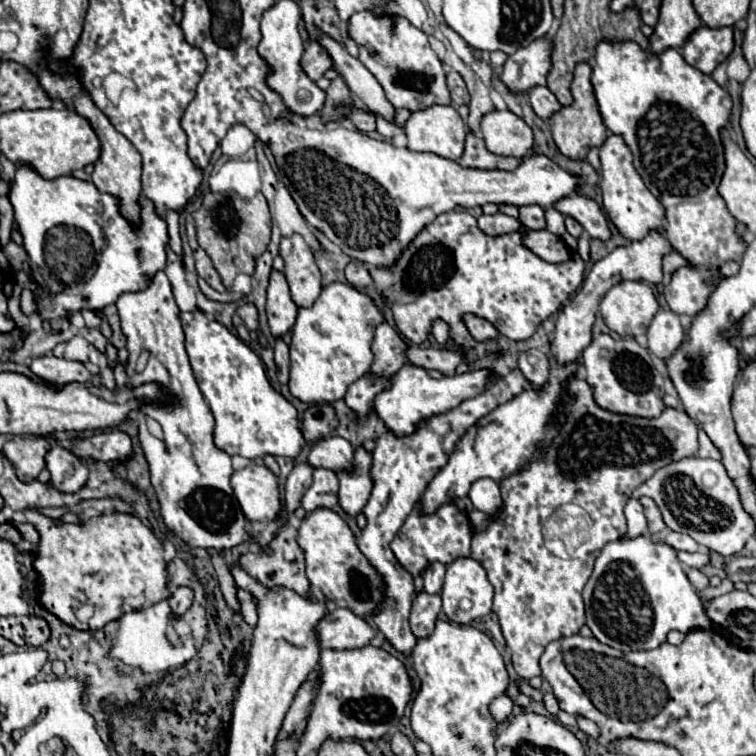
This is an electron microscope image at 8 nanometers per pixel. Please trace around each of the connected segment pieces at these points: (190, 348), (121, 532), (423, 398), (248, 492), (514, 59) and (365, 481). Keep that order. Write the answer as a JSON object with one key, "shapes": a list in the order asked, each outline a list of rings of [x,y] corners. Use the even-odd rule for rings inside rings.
{"shapes":[[[[201,310],[183,312],[181,326],[185,328],[185,348],[191,360],[195,380],[199,384],[199,390],[203,390],[203,398],[207,400],[215,416],[215,444],[231,456],[239,454],[245,458],[255,458],[255,456],[273,454],[273,456],[297,458],[301,448],[305,446],[303,434],[299,430],[297,410],[281,394],[273,390],[273,386],[267,380],[261,358],[249,346],[245,346],[235,334],[231,334],[223,324],[219,324],[217,320],[209,320]]],[[[27,508],[25,518],[27,518],[27,522],[35,524],[35,528],[39,530],[39,536],[41,536],[41,542],[33,550],[33,554],[35,554],[33,568],[41,576],[39,578],[41,604],[49,612],[53,612],[61,622],[65,622],[69,626],[75,626],[79,630],[99,630],[107,622],[117,620],[125,612],[133,610],[129,606],[129,602],[125,602],[125,600],[139,600],[139,608],[143,608],[145,604],[151,606],[151,604],[161,602],[161,600],[171,596],[169,582],[167,582],[167,562],[163,558],[163,544],[153,534],[153,530],[147,528],[137,516],[131,516],[131,514],[125,514],[125,512],[115,512],[115,514],[109,514],[109,516],[91,518],[85,524],[57,526],[51,518],[43,516],[41,512]],[[77,596],[83,596],[83,600],[79,600],[81,604],[85,602],[93,608],[93,616],[89,620],[79,620],[77,618],[75,610],[77,610],[77,606],[81,606],[75,600]]],[[[405,362],[403,370],[399,370],[391,380],[393,380],[391,388],[383,390],[377,396],[375,412],[385,422],[385,426],[391,428],[397,436],[407,436],[407,434],[415,432],[419,422],[423,422],[435,414],[447,412],[447,410],[459,406],[463,400],[481,394],[491,380],[491,370],[487,370],[487,368],[469,370],[463,374],[443,376],[439,380],[433,380],[427,376],[427,372],[423,368],[411,366],[411,362]]],[[[251,464],[231,476],[233,494],[249,522],[275,520],[281,512],[277,476],[265,464]]],[[[543,36],[511,54],[503,66],[501,80],[513,92],[525,92],[531,86],[545,84],[551,70],[553,44]]],[[[363,448],[355,450],[355,464],[351,472],[339,472],[339,504],[349,516],[357,516],[369,500],[373,490],[373,480],[369,478],[371,454]]]]}

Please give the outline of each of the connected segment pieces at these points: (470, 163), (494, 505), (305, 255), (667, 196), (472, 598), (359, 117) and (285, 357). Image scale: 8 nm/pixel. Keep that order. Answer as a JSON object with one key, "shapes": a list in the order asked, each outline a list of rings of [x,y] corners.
{"shapes":[[[[467,134],[463,156],[459,158],[459,164],[465,168],[481,168],[481,170],[515,170],[523,160],[511,158],[511,156],[497,156],[491,154],[479,134]]],[[[479,478],[469,490],[469,498],[477,510],[489,516],[501,510],[501,490],[499,484],[491,478]]],[[[301,234],[281,238],[279,254],[285,260],[285,276],[291,288],[293,302],[299,308],[309,308],[321,294],[321,272],[313,260],[311,248]]],[[[603,40],[597,44],[591,84],[595,88],[597,104],[605,126],[613,134],[621,134],[625,138],[627,146],[633,152],[637,172],[641,174],[645,186],[653,192],[653,196],[657,196],[657,200],[665,208],[667,240],[681,256],[695,264],[695,268],[677,270],[669,286],[665,286],[665,300],[669,308],[677,314],[695,316],[699,310],[705,308],[707,296],[713,290],[713,286],[709,284],[709,280],[715,276],[713,268],[725,264],[727,260],[741,262],[745,252],[743,238],[735,234],[735,218],[729,214],[723,198],[717,192],[725,168],[719,128],[723,128],[729,122],[731,96],[709,74],[703,74],[697,68],[689,66],[679,54],[679,50],[667,48],[661,54],[653,54],[631,40]]],[[[457,558],[447,566],[445,574],[445,584],[441,588],[441,600],[443,600],[443,612],[447,614],[449,620],[459,622],[459,624],[469,624],[471,620],[485,616],[491,612],[493,604],[493,586],[487,580],[485,568],[481,562],[473,558]]],[[[351,108],[351,120],[357,130],[363,130],[363,132],[375,130],[375,118],[369,112],[363,112],[359,108]]],[[[277,338],[275,344],[275,364],[277,364],[277,378],[281,384],[289,382],[289,346],[283,338]]]]}

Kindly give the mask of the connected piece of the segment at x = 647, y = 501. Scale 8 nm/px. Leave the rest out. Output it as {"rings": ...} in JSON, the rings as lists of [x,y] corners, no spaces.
{"rings":[[[641,496],[639,502],[645,508],[645,516],[647,516],[647,522],[649,522],[649,532],[651,534],[663,532],[665,530],[665,522],[663,522],[663,516],[659,514],[659,508],[655,506],[655,502],[651,498],[647,498],[647,496]]]}

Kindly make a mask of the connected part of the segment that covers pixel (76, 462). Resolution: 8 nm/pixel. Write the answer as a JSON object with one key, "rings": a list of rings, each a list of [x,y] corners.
{"rings":[[[53,446],[45,454],[47,470],[51,472],[51,484],[61,492],[77,492],[81,486],[85,486],[89,468],[87,464],[77,458],[71,450]]]}

